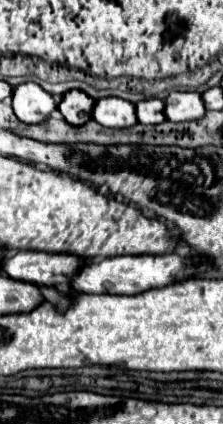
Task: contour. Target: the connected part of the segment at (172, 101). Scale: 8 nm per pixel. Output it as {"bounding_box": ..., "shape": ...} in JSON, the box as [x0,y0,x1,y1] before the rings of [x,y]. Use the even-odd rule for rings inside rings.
{"bounding_box":[164,92,206,122],"shape":[[[170,92],[164,106],[164,116],[170,122],[188,122],[198,120],[206,114],[202,106],[202,96],[198,92]]]}

